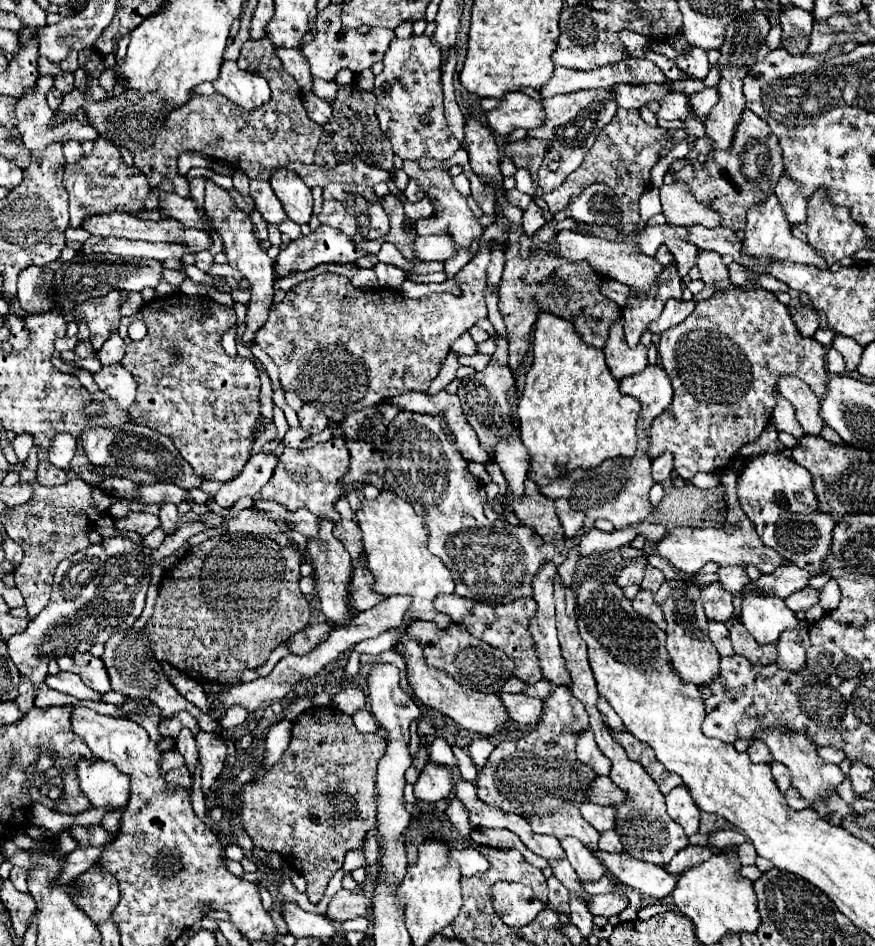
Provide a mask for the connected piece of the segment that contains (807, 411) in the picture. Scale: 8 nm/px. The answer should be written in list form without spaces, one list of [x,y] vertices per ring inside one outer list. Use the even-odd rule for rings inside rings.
[[[780,376],[778,392],[794,406],[796,420],[802,424],[804,434],[818,436],[824,428],[824,420],[820,418],[820,402],[816,400],[814,392],[808,384],[794,376]]]

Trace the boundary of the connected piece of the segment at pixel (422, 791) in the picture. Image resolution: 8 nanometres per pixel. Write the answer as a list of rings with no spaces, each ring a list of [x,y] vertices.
[[[428,762],[420,772],[420,778],[414,786],[414,794],[418,800],[436,802],[446,798],[452,792],[452,788],[454,788],[452,770],[442,764]]]

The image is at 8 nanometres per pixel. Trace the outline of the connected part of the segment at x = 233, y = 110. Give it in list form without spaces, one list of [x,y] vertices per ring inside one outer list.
[[[248,40],[242,50],[250,50],[250,66],[254,74],[266,78],[272,90],[272,98],[268,104],[256,110],[242,110],[234,106],[226,96],[194,96],[188,104],[170,112],[166,126],[156,138],[150,152],[136,152],[134,166],[148,176],[152,188],[160,186],[164,178],[178,178],[178,156],[182,152],[202,152],[212,160],[222,160],[238,170],[242,170],[248,178],[270,180],[278,168],[288,168],[296,172],[308,188],[326,188],[330,182],[346,182],[346,184],[364,184],[374,186],[378,182],[388,182],[392,178],[390,172],[380,170],[376,166],[364,164],[360,160],[352,160],[350,164],[338,164],[334,168],[320,168],[314,164],[314,152],[322,134],[322,126],[312,122],[302,106],[302,92],[296,80],[282,68],[280,58],[276,58],[274,44],[264,40]]]

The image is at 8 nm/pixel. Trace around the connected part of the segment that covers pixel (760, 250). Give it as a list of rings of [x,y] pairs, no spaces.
[[[770,194],[766,202],[752,206],[748,210],[748,218],[746,218],[746,238],[742,242],[742,252],[744,256],[754,256],[756,264],[754,266],[744,266],[744,270],[748,274],[766,274],[766,266],[770,262],[778,262],[778,260],[786,260],[786,262],[800,262],[800,264],[814,264],[818,268],[828,268],[826,260],[822,258],[822,254],[818,254],[810,244],[800,242],[798,238],[792,236],[790,232],[790,224],[784,218],[784,212],[776,200],[776,194]]]

